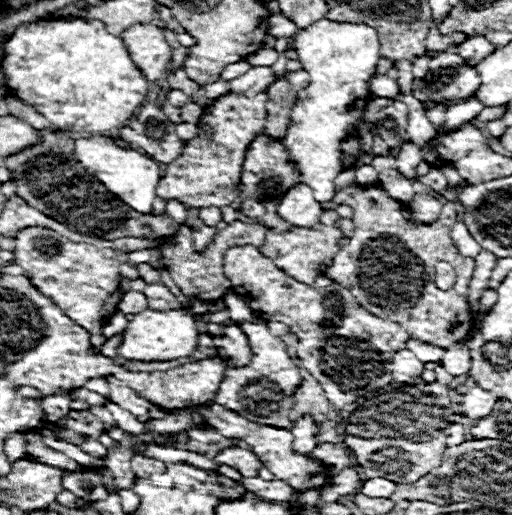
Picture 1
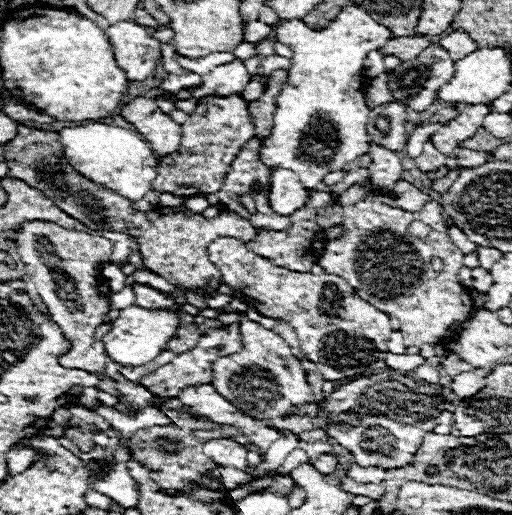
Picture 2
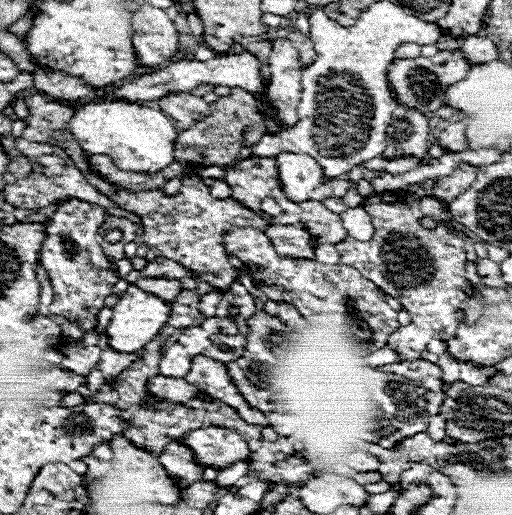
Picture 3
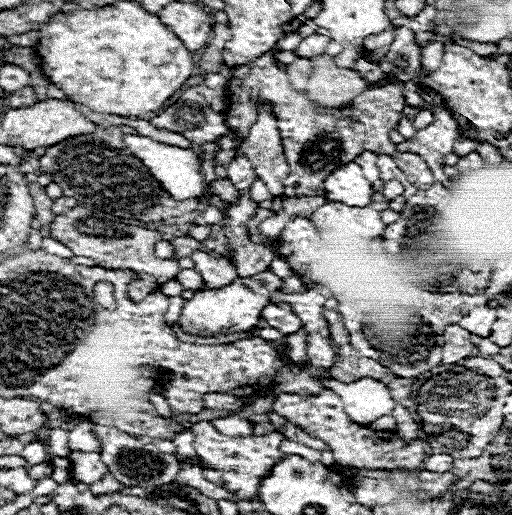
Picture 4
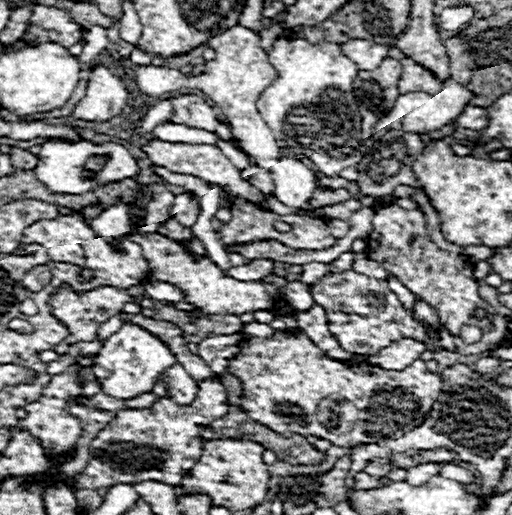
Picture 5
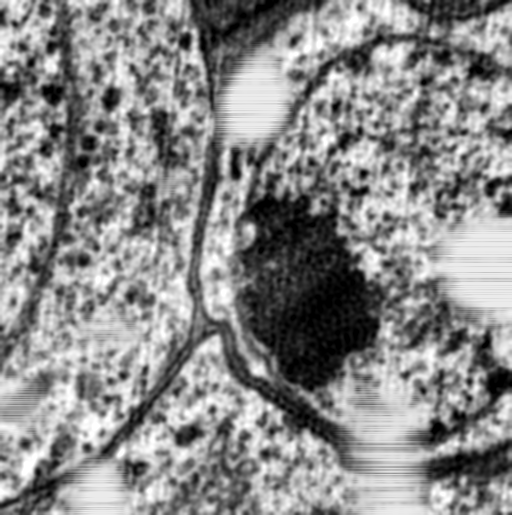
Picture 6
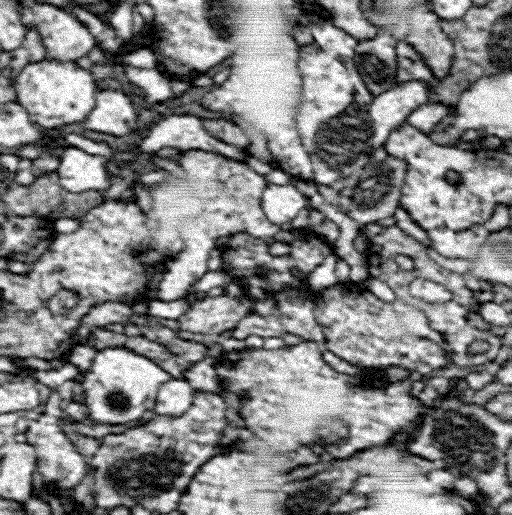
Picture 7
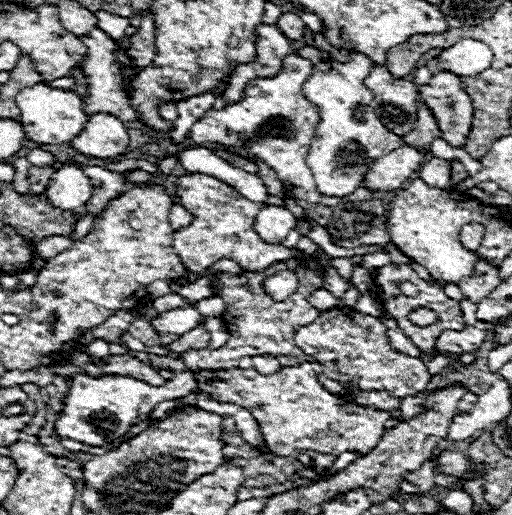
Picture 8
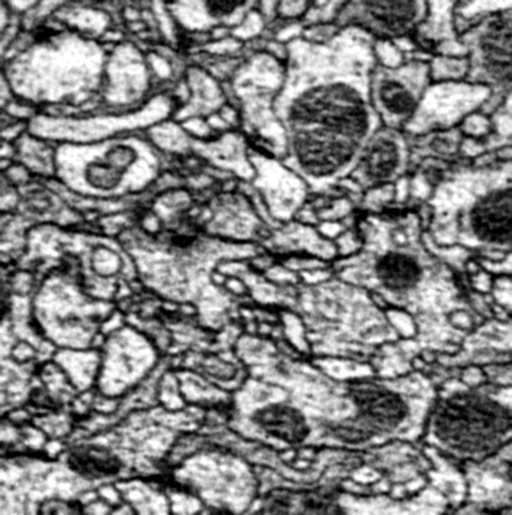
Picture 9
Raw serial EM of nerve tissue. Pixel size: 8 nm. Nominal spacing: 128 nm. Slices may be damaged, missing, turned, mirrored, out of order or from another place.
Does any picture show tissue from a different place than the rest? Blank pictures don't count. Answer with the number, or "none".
6

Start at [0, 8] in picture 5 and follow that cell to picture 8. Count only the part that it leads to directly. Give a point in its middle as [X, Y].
[8, 54]

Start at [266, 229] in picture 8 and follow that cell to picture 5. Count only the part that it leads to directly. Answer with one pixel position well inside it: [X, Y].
[295, 183]

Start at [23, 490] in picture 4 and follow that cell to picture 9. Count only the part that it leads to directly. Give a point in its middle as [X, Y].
[19, 485]

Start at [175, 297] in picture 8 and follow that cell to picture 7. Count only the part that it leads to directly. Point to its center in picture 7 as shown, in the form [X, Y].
[213, 280]

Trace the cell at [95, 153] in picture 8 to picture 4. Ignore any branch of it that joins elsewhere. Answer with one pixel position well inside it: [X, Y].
[192, 24]

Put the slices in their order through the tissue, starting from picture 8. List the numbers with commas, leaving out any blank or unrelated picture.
8, 7, 5, 9, 3, 2, 1, 4

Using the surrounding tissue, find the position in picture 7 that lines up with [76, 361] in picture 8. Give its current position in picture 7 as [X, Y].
[84, 346]

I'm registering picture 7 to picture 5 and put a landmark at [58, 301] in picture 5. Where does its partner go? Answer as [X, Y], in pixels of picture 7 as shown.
[53, 321]

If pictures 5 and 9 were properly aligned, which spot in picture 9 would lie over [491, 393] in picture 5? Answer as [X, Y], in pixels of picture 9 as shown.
[476, 399]

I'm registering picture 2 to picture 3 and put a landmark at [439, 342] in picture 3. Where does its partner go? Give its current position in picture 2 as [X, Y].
[431, 344]

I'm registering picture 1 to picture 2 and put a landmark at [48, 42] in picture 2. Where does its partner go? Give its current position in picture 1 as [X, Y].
[55, 51]

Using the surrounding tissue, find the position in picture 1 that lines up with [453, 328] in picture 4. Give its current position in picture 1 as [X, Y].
[403, 359]

